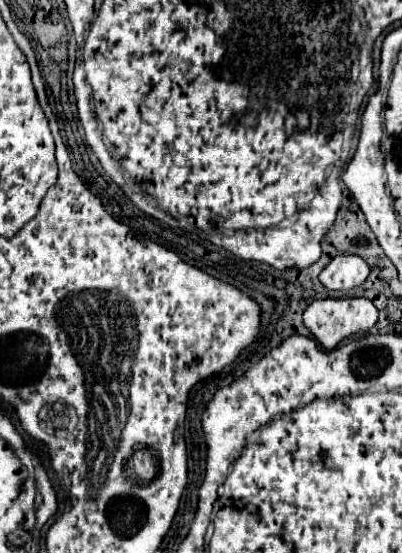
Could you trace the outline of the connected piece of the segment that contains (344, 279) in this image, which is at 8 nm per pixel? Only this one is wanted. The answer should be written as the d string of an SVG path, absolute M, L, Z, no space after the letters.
M336 255L320 273L320 283L326 289L352 289L366 281L368 263L358 255Z

